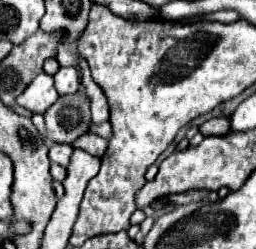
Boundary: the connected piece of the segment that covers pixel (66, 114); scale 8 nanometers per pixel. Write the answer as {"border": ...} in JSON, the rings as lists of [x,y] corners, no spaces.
{"border":[[[84,92],[60,96],[46,112],[46,138],[60,144],[78,140],[90,124],[90,100]]]}

